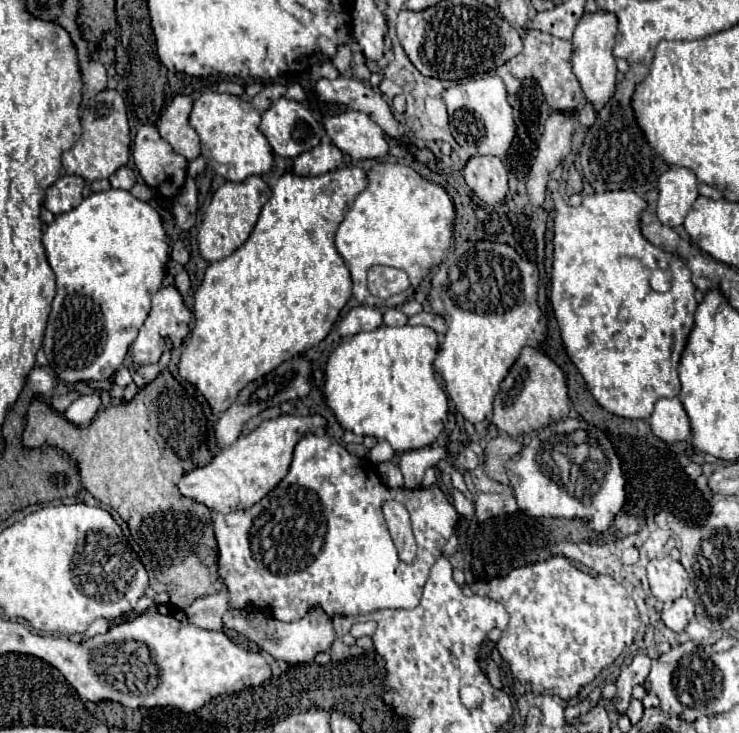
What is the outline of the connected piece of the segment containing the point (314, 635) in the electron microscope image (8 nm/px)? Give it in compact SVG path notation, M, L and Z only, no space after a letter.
M312 608L300 622L290 622L290 624L272 620L264 612L252 612L252 614L248 614L248 612L240 612L240 610L228 610L224 614L224 628L236 630L236 632L248 636L252 642L256 642L262 650L266 650L268 654L272 654L276 660L284 660L288 664L310 662L318 652L328 650L332 646L332 642L334 642L332 620L320 608Z

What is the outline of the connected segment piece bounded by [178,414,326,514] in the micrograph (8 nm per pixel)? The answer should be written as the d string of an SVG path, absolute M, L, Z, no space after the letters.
M278 416L274 420L262 422L256 430L240 436L232 446L214 454L210 464L186 472L178 488L184 496L208 506L214 512L234 512L238 508L250 508L260 502L288 472L292 462L292 450L304 432L316 432L326 420L322 416Z

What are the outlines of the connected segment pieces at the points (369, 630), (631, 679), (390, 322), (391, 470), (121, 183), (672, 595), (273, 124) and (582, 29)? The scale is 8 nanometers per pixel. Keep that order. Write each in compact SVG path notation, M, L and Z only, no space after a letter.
M360 622L360 624L354 624L352 626L352 636L354 638L362 638L362 636L372 636L376 630L376 622Z
M636 654L632 658L632 662L620 672L620 676L616 680L618 692L614 696L614 704L620 714L624 714L628 710L628 704L632 700L632 688L636 684L644 684L648 674L650 674L650 658L646 654Z
M388 308L388 310L384 312L384 324L386 324L386 326L404 326L406 320L408 320L408 318L406 318L398 308Z
M394 462L380 464L378 474L380 474L380 478L384 480L386 486L390 486L390 488L400 488L402 486L402 472Z
M124 166L124 168L120 168L120 170L116 170L112 176L110 176L110 184L112 184L112 188L120 188L120 190L130 190L132 186L134 186L134 172L128 168L128 166Z
M670 556L650 560L648 580L650 580L652 594L664 604L672 604L676 598L680 598L686 586L690 584L690 578L684 566L672 560Z
M278 98L264 114L262 114L262 122L260 122L260 132L268 138L274 154L282 156L282 158L294 158L306 150L312 150L314 146L318 146L324 138L324 126L322 122L314 116L314 112L296 100L290 98Z
M594 12L594 14L584 14L582 20L578 22L574 30L574 54L572 54L572 70L574 76L578 78L582 92L586 100L592 104L594 112L598 114L602 106L614 96L614 86L616 86L616 58L612 56L612 46L616 38L616 16L614 14L604 14L604 12Z

